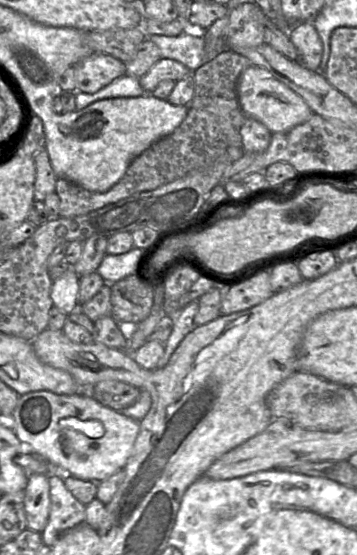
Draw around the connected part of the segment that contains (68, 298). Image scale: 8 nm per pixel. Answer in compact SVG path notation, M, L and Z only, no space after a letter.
M72 267L52 281L50 297L53 306L67 315L79 308L79 275Z

